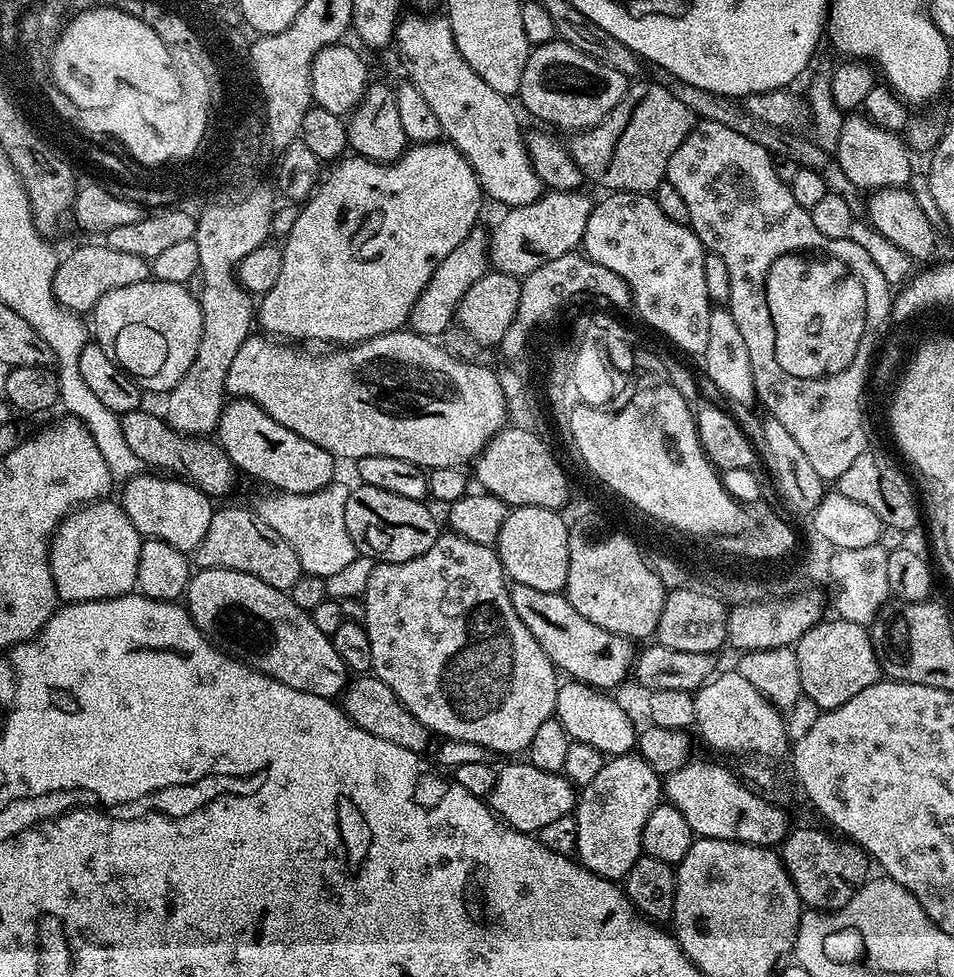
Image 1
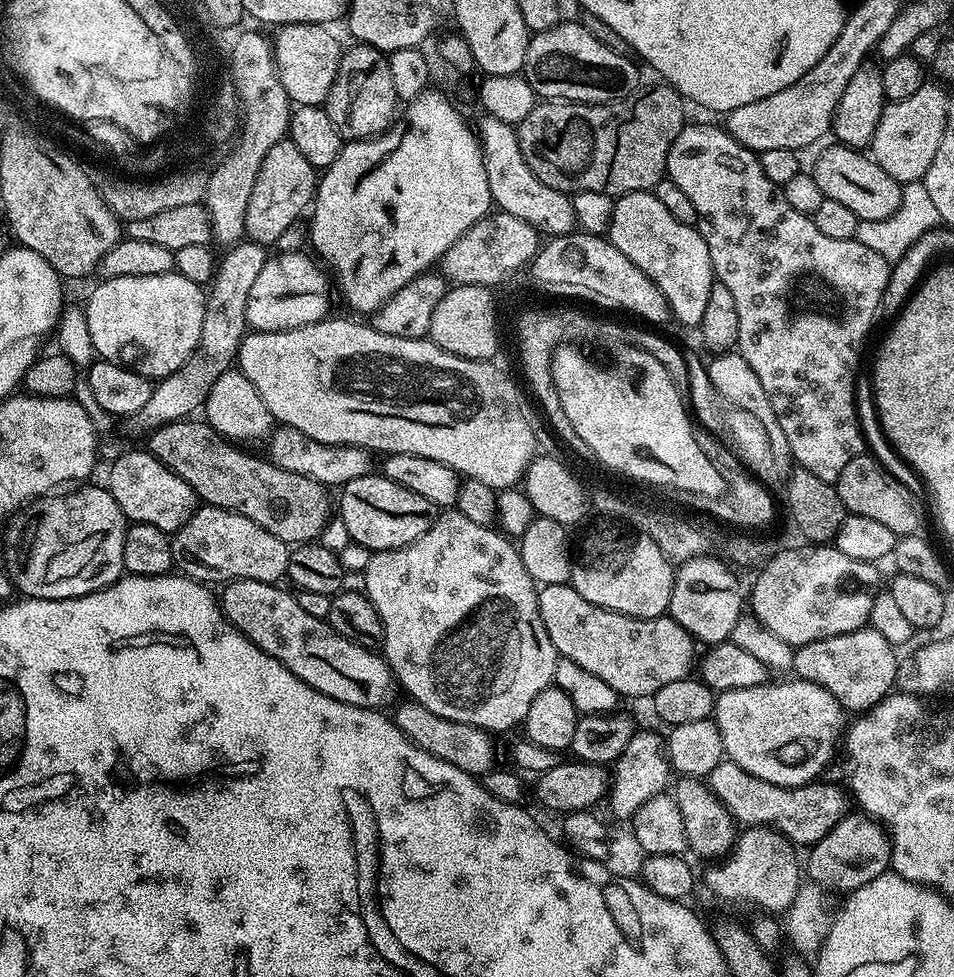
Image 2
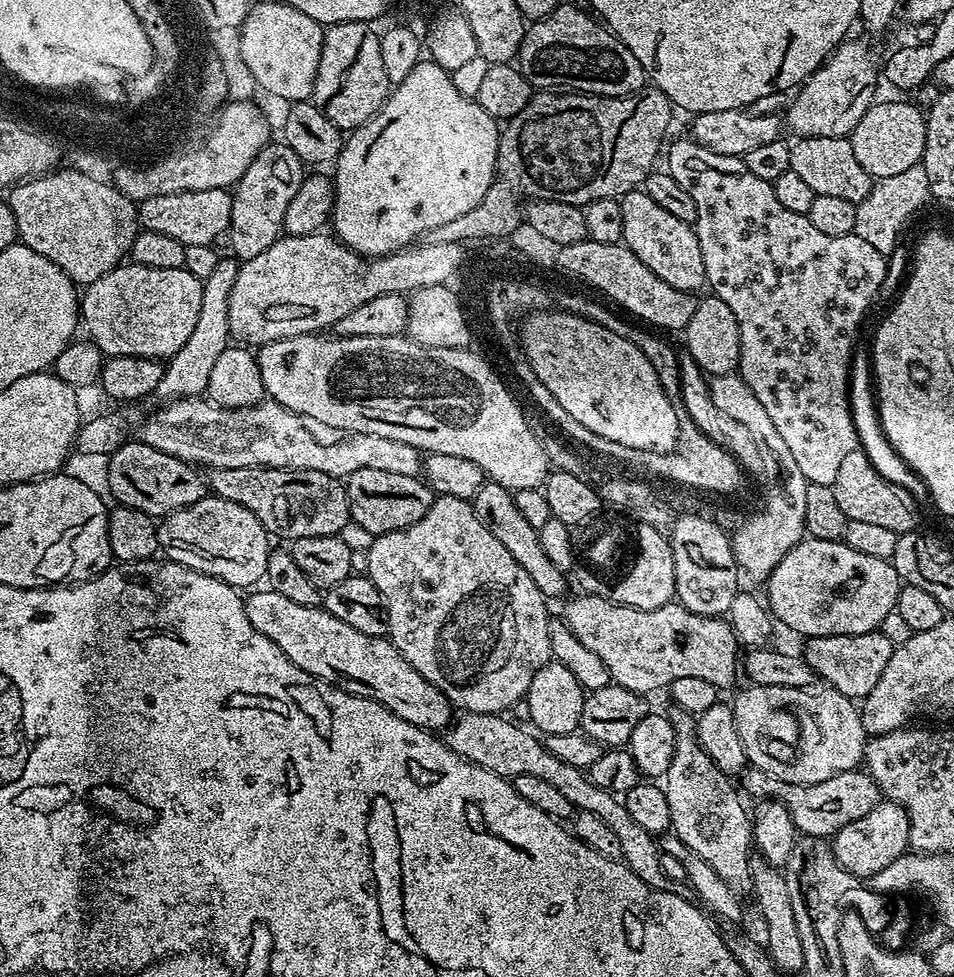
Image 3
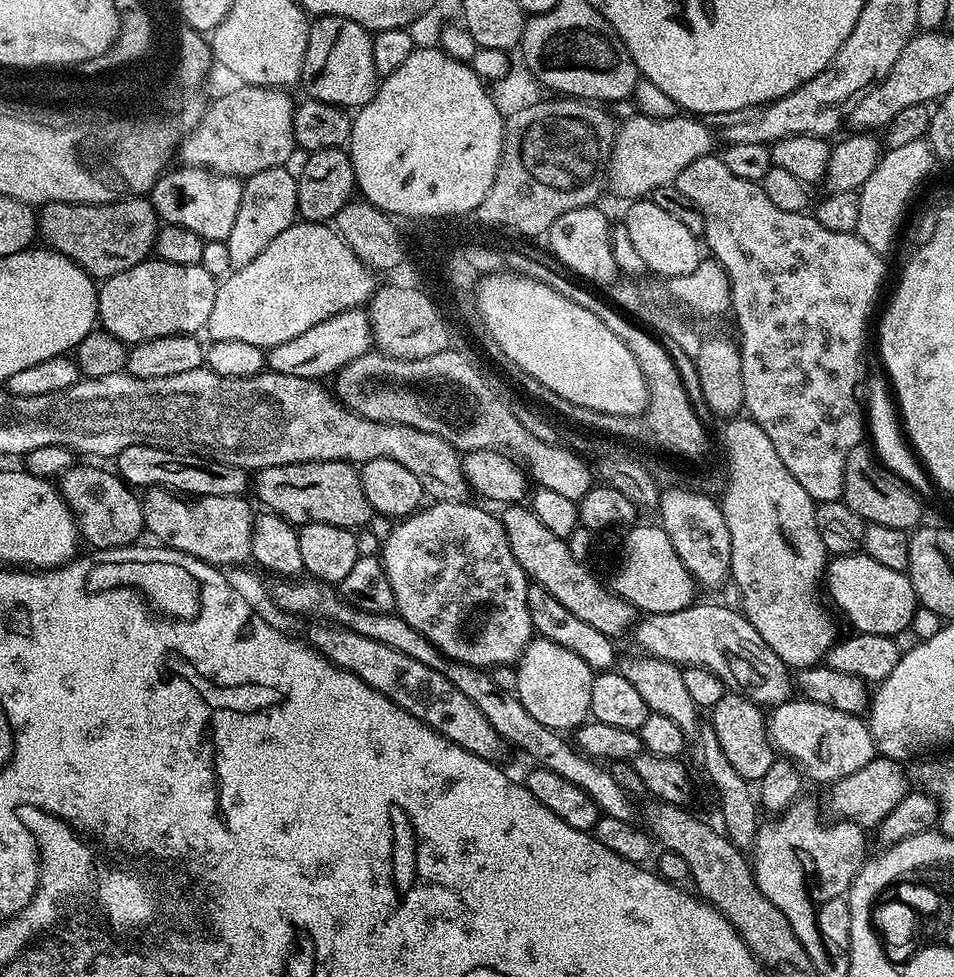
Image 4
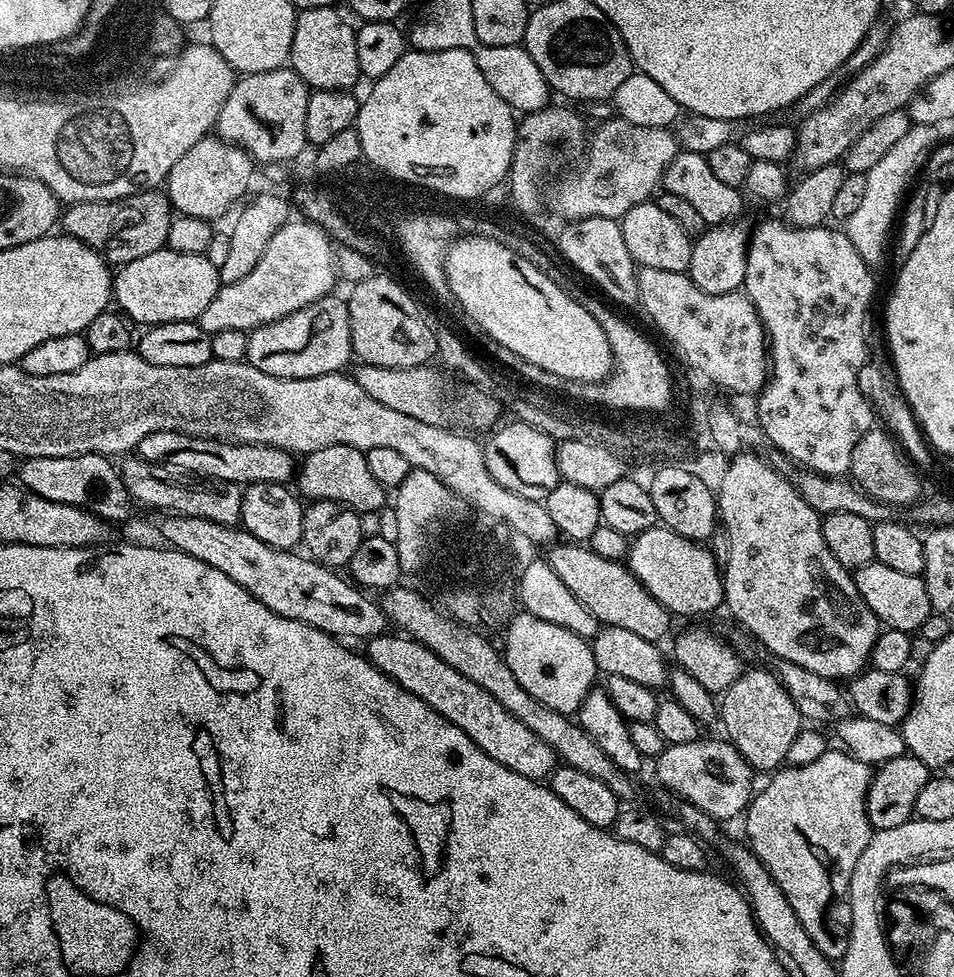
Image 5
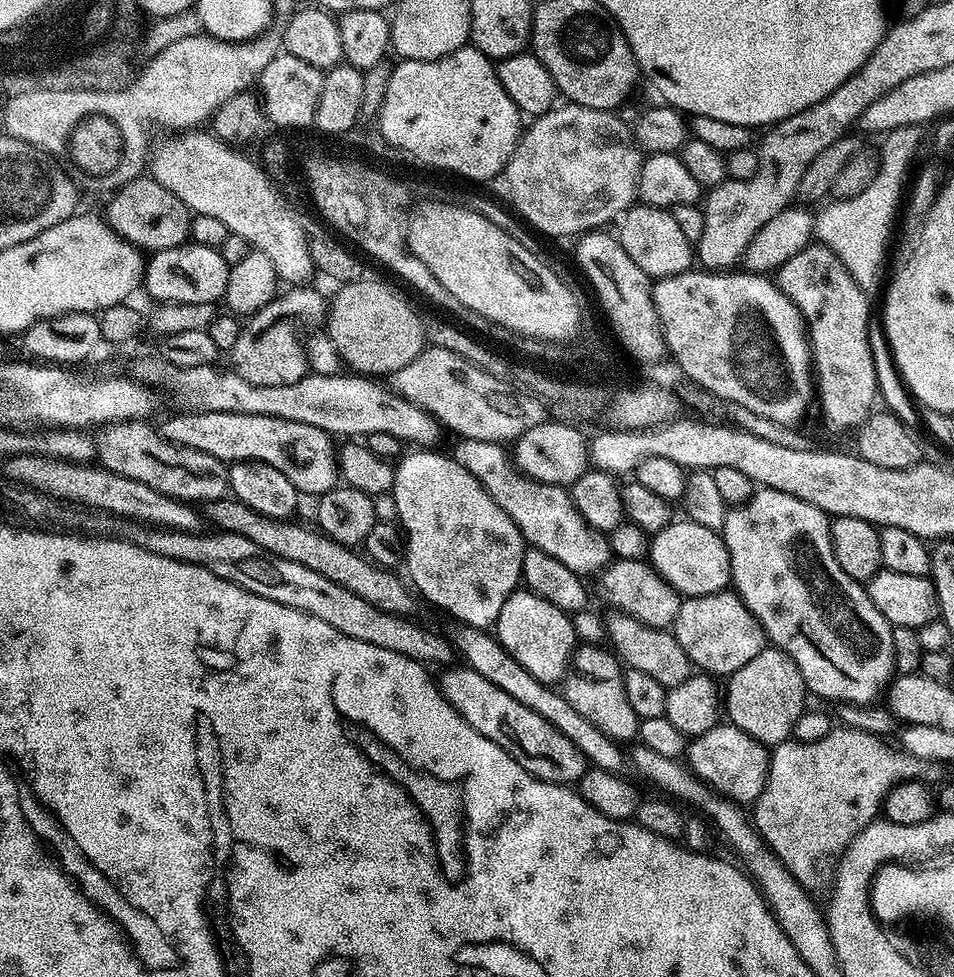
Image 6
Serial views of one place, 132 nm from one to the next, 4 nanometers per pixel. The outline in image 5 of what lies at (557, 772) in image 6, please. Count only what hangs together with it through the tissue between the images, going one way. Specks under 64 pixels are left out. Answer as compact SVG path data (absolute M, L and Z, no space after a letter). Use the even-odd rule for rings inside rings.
M381 634L367 641L366 655L375 668L381 668L396 684L401 684L406 691L414 694L414 698L422 698L426 706L430 706L442 718L446 718L458 730L462 730L477 746L494 762L502 762L510 770L522 774L531 780L543 781L551 777L558 766L558 757L553 748L548 746L530 726L522 726L512 712L507 712L482 686L470 682L454 666L442 662L426 646L422 646L403 634L388 636Z

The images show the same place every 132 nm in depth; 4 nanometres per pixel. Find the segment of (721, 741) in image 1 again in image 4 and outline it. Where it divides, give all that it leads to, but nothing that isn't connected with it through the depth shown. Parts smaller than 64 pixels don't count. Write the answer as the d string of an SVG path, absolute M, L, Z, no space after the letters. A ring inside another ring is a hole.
M794 698L775 705L769 713L766 731L779 753L798 765L807 777L826 784L856 773L876 758L875 740L861 717L812 700Z

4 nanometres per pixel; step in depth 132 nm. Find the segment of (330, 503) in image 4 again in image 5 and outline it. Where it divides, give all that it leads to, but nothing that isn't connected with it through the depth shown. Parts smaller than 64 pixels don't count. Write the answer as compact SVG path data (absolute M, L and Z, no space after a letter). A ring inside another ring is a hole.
M345 444L322 446L322 450L307 453L303 457L304 465L301 468L299 465L294 476L294 484L299 495L309 501L329 500L345 504L358 513L380 512L383 509L386 489L380 485L378 478L374 478L374 474L370 472L370 466L366 462L364 454L365 452L361 448Z

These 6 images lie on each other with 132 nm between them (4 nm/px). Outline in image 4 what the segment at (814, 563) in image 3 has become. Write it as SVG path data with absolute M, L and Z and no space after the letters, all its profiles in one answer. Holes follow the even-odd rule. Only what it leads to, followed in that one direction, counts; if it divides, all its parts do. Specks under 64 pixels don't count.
M849 554L829 559L826 564L828 596L836 608L853 624L857 633L895 636L900 630L912 627L918 607L916 591L907 571L890 570L882 562L863 554Z

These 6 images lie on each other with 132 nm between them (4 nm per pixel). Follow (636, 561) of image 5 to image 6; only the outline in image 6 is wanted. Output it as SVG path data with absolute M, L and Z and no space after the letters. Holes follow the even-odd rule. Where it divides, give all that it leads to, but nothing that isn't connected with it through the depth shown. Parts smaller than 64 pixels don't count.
M689 518L673 519L671 524L654 533L650 540L650 563L684 598L723 592L732 583L730 554L723 535Z

